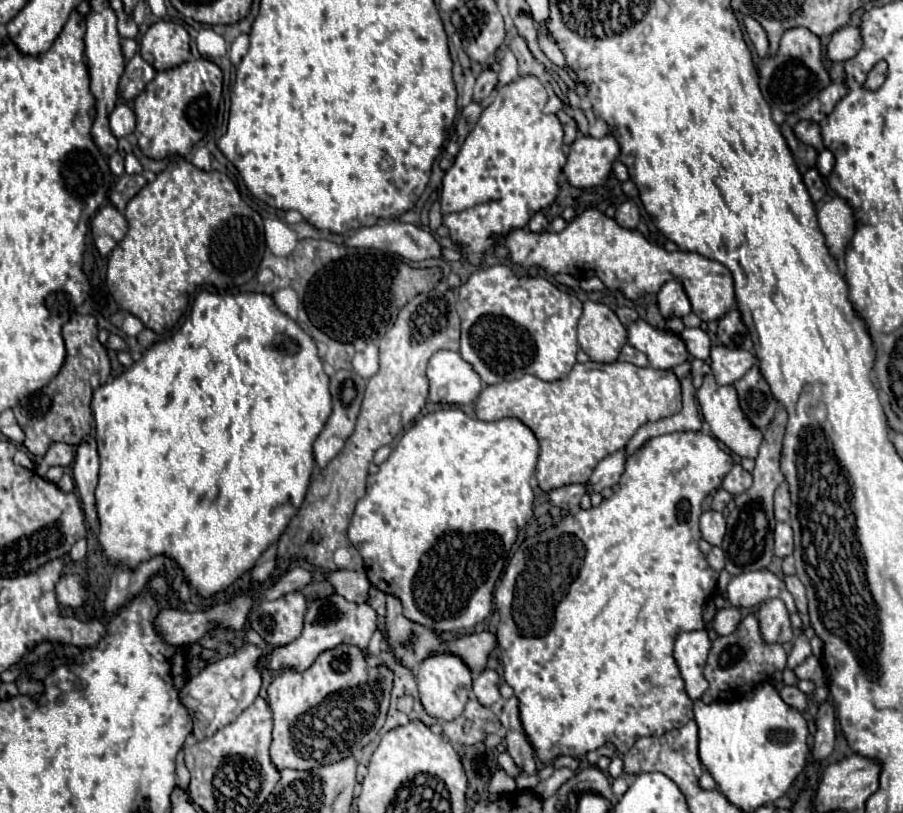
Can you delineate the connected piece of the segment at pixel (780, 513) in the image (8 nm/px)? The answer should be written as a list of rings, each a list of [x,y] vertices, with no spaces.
[[[780,484],[780,488],[774,494],[774,512],[776,520],[788,520],[790,518],[790,492],[786,484]]]

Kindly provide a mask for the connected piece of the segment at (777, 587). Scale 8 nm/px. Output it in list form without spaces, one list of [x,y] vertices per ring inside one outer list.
[[[758,570],[758,572],[746,572],[746,574],[732,576],[726,588],[726,598],[736,608],[756,608],[758,604],[770,598],[780,598],[786,604],[788,612],[792,614],[792,624],[796,628],[802,626],[802,620],[798,616],[790,592],[786,590],[784,582],[770,570]]]

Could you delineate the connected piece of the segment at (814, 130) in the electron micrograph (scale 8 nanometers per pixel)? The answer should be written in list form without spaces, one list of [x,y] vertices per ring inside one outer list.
[[[800,120],[794,126],[794,136],[798,140],[802,140],[804,144],[814,146],[818,152],[824,150],[824,142],[822,142],[822,132],[820,132],[820,124],[810,122],[810,120]]]

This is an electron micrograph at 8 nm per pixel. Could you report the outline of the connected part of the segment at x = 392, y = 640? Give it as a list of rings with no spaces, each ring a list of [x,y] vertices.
[[[392,594],[386,596],[386,638],[400,662],[408,668],[420,664],[428,654],[440,650],[440,640],[432,628],[410,622],[402,616],[402,604]]]

